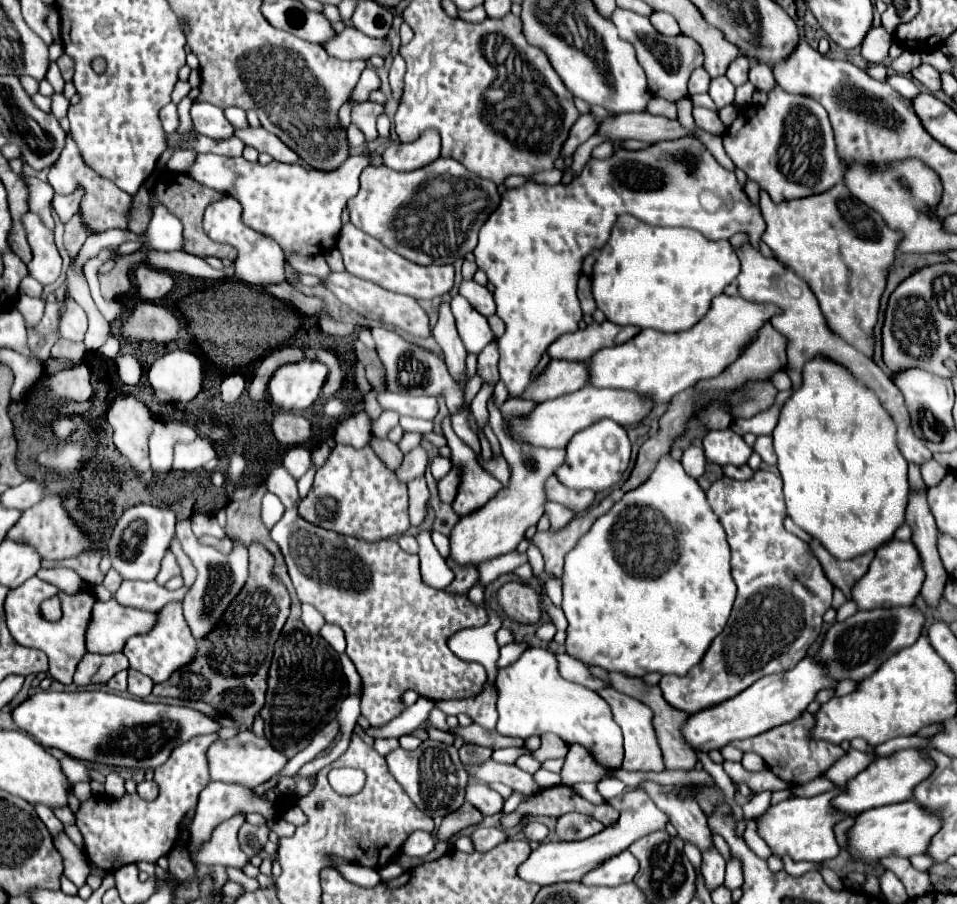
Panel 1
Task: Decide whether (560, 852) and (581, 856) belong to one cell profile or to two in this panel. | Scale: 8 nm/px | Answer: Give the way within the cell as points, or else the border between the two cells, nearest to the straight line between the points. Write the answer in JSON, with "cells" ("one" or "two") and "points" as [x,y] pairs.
{"cells":"one","points":[[571,856]]}

